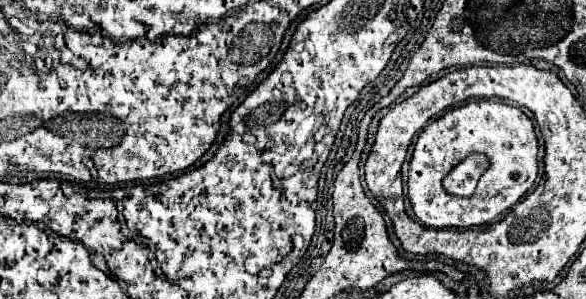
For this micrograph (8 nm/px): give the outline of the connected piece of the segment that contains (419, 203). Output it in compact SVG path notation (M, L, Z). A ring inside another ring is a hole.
M472 101L460 107L455 107L444 116L433 121L425 127L416 141L412 161L409 163L408 173L408 199L412 203L414 215L427 227L432 228L457 228L468 229L479 225L491 224L495 217L508 211L514 203L520 201L520 197L532 189L534 181L538 175L538 139L534 135L532 121L526 117L526 113L514 105L506 103L494 103L494 101ZM470 153L482 153L488 157L490 167L486 173L480 177L478 187L472 197L458 197L452 195L444 189L442 179Z

